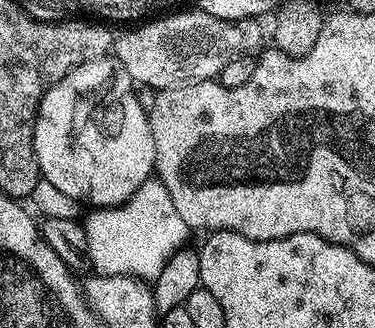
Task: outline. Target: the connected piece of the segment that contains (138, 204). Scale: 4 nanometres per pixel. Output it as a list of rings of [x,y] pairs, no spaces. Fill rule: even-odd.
[[[156,179],[144,181],[133,199],[112,209],[94,208],[89,218],[84,218],[85,241],[89,245],[89,257],[98,274],[110,277],[140,277],[156,279],[161,268],[171,259],[176,249],[182,248],[185,236],[191,233],[183,223],[167,187]]]

